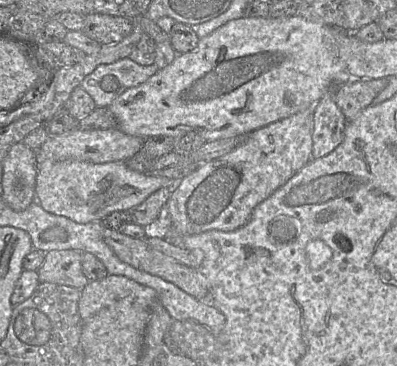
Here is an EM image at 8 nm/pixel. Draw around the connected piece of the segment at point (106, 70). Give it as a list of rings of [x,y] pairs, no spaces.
[[[126,57],[110,64],[99,65],[82,80],[80,86],[92,97],[97,107],[109,107],[126,89],[144,83],[158,70],[155,64],[143,66]]]

